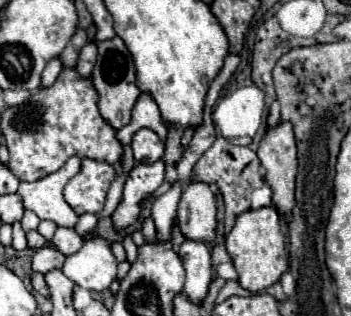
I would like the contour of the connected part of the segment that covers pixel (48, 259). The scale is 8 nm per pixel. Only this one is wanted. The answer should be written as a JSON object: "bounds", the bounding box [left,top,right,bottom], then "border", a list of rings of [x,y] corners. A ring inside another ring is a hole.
{"bounds":[32,246,64,272],"border":[[[48,246],[36,250],[34,258],[32,258],[32,270],[34,272],[50,272],[54,268],[60,268],[64,264],[64,254],[58,250],[52,250]]]}

